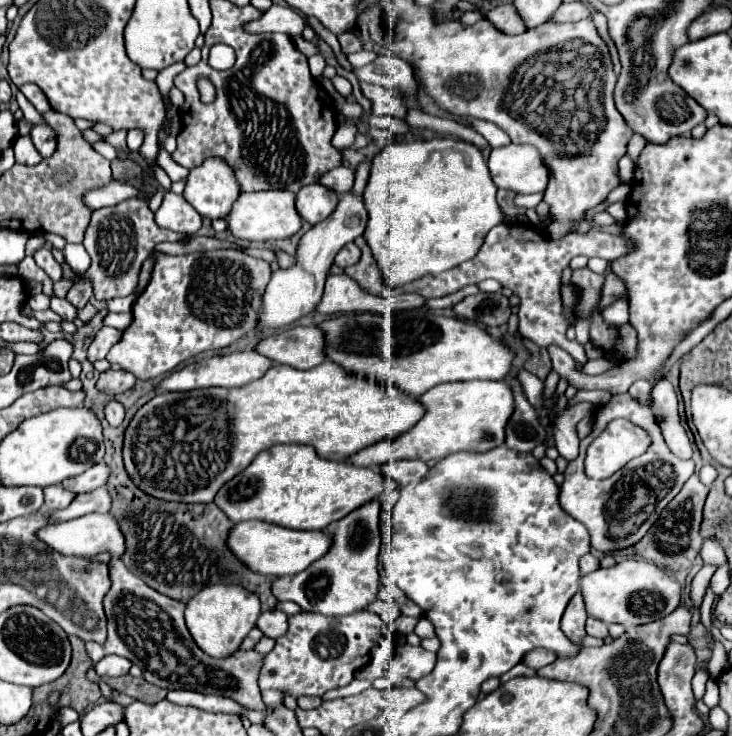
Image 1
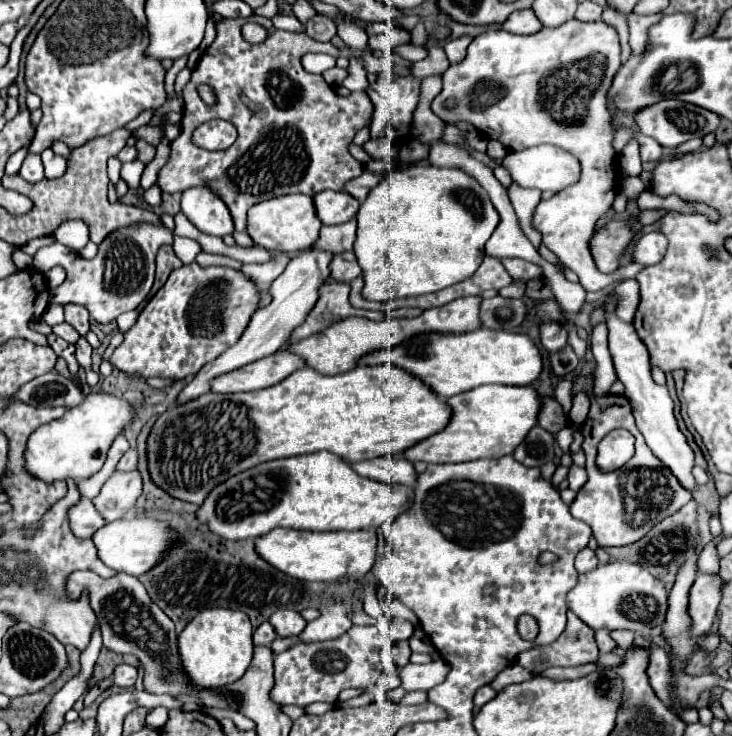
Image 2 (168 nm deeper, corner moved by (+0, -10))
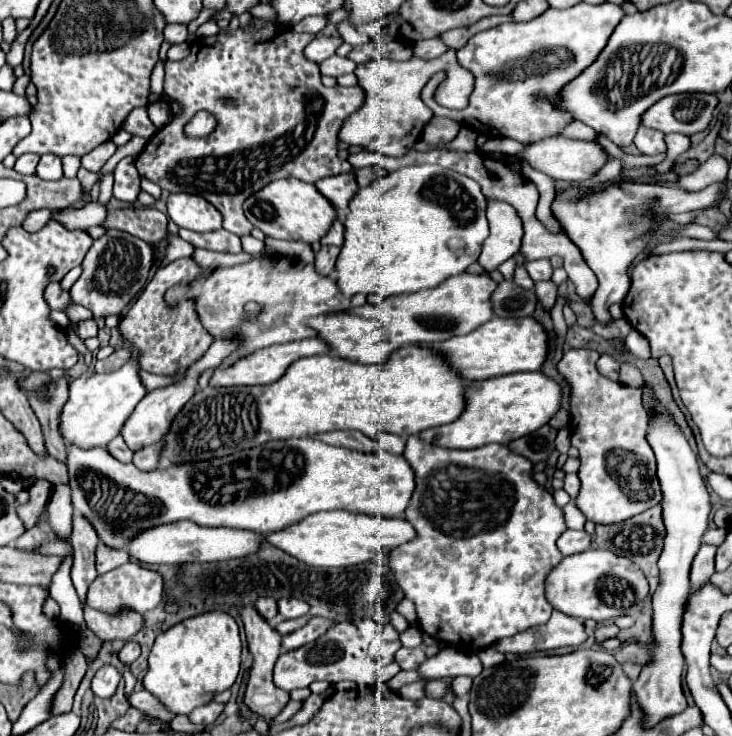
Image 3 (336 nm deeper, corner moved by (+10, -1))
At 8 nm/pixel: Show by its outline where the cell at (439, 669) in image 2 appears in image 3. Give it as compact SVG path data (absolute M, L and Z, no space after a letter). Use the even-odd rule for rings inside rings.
M446 647L436 655L428 657L416 671L424 681L454 679L458 675L476 677L482 671L482 663L476 653L460 653L460 649Z

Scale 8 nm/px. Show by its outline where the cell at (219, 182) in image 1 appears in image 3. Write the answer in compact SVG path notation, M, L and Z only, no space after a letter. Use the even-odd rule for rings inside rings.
M172 193L168 197L168 215L178 227L186 227L198 233L222 229L220 211L200 195Z

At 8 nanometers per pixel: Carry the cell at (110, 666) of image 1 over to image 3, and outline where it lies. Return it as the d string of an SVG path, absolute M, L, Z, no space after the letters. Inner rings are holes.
M128 641L128 643L124 645L124 649L118 653L118 659L120 659L120 663L130 665L132 661L138 659L138 655L140 655L140 645L134 643L134 641Z

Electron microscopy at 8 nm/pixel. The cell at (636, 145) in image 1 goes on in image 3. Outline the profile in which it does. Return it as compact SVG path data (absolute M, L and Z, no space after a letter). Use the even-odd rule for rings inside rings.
M640 127L634 139L634 145L638 147L640 153L644 155L656 155L666 151L666 143L664 143L664 133L660 131L652 131L648 127Z

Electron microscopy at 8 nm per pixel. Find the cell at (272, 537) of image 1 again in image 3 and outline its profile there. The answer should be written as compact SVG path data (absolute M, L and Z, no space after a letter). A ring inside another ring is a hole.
M326 511L326 513L308 515L294 525L288 525L280 531L266 535L264 539L270 545L288 553L290 557L312 567L350 567L370 561L376 555L390 553L396 545L402 545L412 537L414 537L414 529L402 517L388 519L388 517L356 515L344 511Z

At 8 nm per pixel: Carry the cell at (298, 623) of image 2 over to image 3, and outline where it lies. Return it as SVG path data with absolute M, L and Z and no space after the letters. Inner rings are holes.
M278 599L278 613L284 617L284 619L296 619L296 617L302 617L308 613L308 605L300 599Z

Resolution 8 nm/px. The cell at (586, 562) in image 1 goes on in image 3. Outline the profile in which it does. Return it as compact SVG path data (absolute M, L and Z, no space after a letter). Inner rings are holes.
M568 529L560 539L558 539L558 549L562 551L562 555L576 555L582 553L586 549L590 549L590 535L586 531L574 531Z

